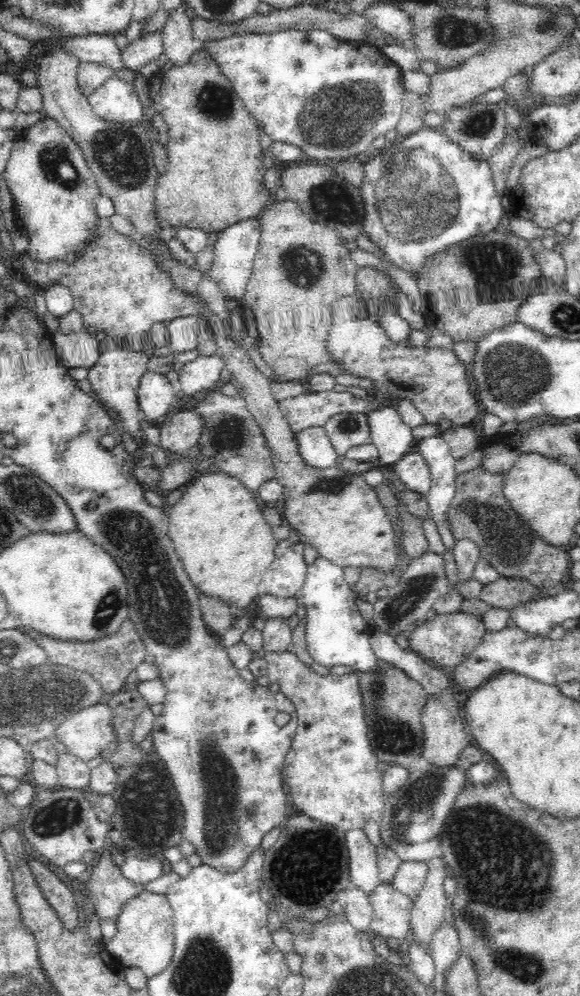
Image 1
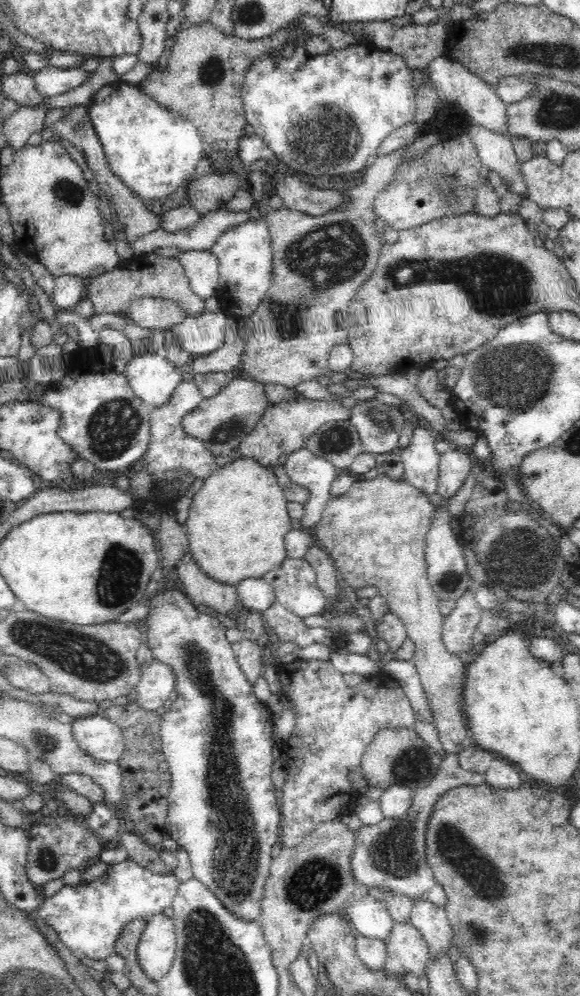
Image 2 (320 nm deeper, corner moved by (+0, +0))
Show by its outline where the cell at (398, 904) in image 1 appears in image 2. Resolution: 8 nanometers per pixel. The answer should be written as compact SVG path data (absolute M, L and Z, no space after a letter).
M410 922L394 923L385 940L386 964L384 971L399 980L405 974L422 976L426 973L429 950L421 932Z

